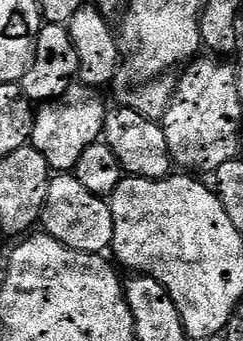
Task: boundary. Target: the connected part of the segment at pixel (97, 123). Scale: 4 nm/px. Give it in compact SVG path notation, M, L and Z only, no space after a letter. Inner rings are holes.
M80 84L71 86L63 96L44 103L35 115L34 130L31 131L31 144L37 151L45 155L52 171L71 172L85 150L101 137L107 105L96 89Z

